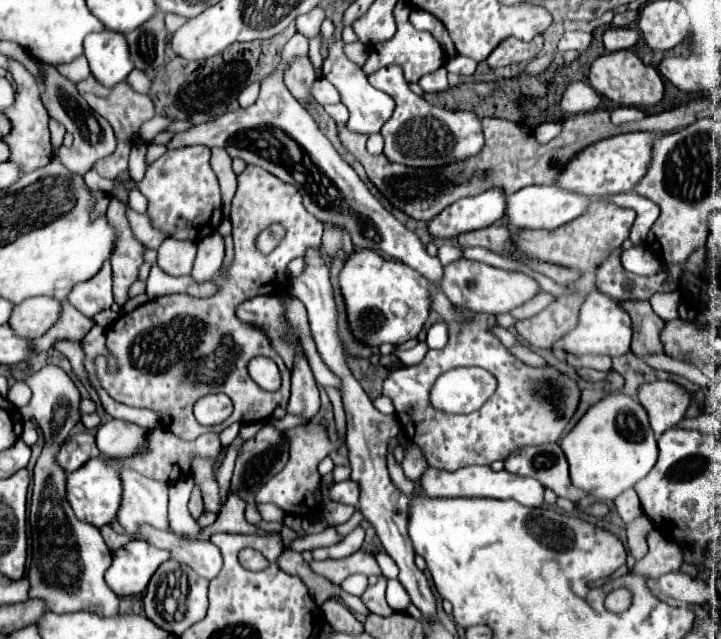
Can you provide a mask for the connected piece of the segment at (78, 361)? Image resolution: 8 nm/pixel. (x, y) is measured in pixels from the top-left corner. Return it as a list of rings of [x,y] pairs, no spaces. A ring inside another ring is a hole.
[[[62,340],[62,342],[54,344],[54,348],[56,348],[56,350],[60,350],[60,352],[70,360],[72,370],[74,370],[74,374],[78,376],[78,380],[82,380],[84,384],[88,384],[88,386],[92,388],[90,378],[88,378],[88,372],[86,372],[86,368],[84,368],[84,350],[82,350],[82,346],[80,346],[78,342]]]

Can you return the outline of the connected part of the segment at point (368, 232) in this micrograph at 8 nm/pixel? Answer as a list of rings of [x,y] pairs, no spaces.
[[[296,32],[290,42],[284,46],[284,60],[280,64],[280,68],[268,76],[264,82],[262,82],[262,88],[260,88],[260,96],[256,100],[256,104],[252,104],[250,108],[242,110],[238,108],[236,112],[230,112],[230,114],[224,114],[220,116],[218,120],[212,120],[212,122],[206,122],[206,124],[198,124],[198,126],[192,126],[190,130],[186,132],[178,132],[172,136],[172,140],[166,144],[168,150],[178,150],[178,148],[184,148],[184,146],[220,146],[224,148],[232,158],[242,158],[244,162],[248,164],[254,164],[254,166],[260,166],[268,172],[272,172],[276,178],[292,184],[298,188],[298,192],[302,194],[302,204],[304,208],[314,216],[318,218],[324,226],[336,226],[336,228],[342,228],[344,232],[350,234],[352,238],[352,244],[354,248],[368,248],[368,250],[376,250],[380,248],[382,252],[390,254],[392,258],[396,260],[402,260],[404,264],[408,264],[410,268],[414,268],[416,272],[420,272],[426,280],[430,280],[430,302],[432,302],[432,308],[442,316],[442,320],[454,320],[456,314],[452,310],[452,304],[450,300],[444,296],[444,292],[440,290],[440,280],[442,280],[442,264],[438,258],[432,258],[426,248],[422,246],[422,242],[418,240],[418,236],[414,232],[410,232],[408,228],[404,228],[372,194],[370,190],[364,186],[364,182],[358,178],[358,174],[354,172],[352,166],[348,166],[340,154],[334,150],[334,146],[330,144],[330,140],[320,132],[320,128],[316,126],[316,122],[312,120],[312,116],[300,106],[300,102],[288,92],[288,88],[282,84],[282,74],[284,74],[284,68],[286,68],[286,62],[288,60],[294,60],[298,56],[306,56],[308,54],[308,38],[302,36],[300,32]]]

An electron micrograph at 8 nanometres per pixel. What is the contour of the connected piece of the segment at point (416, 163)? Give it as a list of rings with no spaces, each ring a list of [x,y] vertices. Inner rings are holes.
[[[386,66],[368,76],[368,82],[392,96],[396,102],[394,114],[382,126],[380,134],[384,136],[384,156],[390,162],[408,164],[412,168],[426,168],[426,166],[442,166],[450,164],[458,158],[474,156],[482,150],[484,136],[480,118],[474,112],[450,112],[446,108],[432,106],[422,96],[416,96],[408,90],[408,82],[402,80],[402,68]]]

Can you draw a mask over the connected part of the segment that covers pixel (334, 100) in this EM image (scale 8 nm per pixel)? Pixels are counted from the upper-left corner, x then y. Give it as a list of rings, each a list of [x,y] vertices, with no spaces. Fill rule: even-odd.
[[[320,78],[320,80],[316,80],[316,82],[312,84],[310,94],[312,94],[312,98],[314,98],[318,104],[322,104],[322,106],[338,104],[338,102],[340,102],[338,90],[336,90],[328,80],[324,80],[324,78]]]

